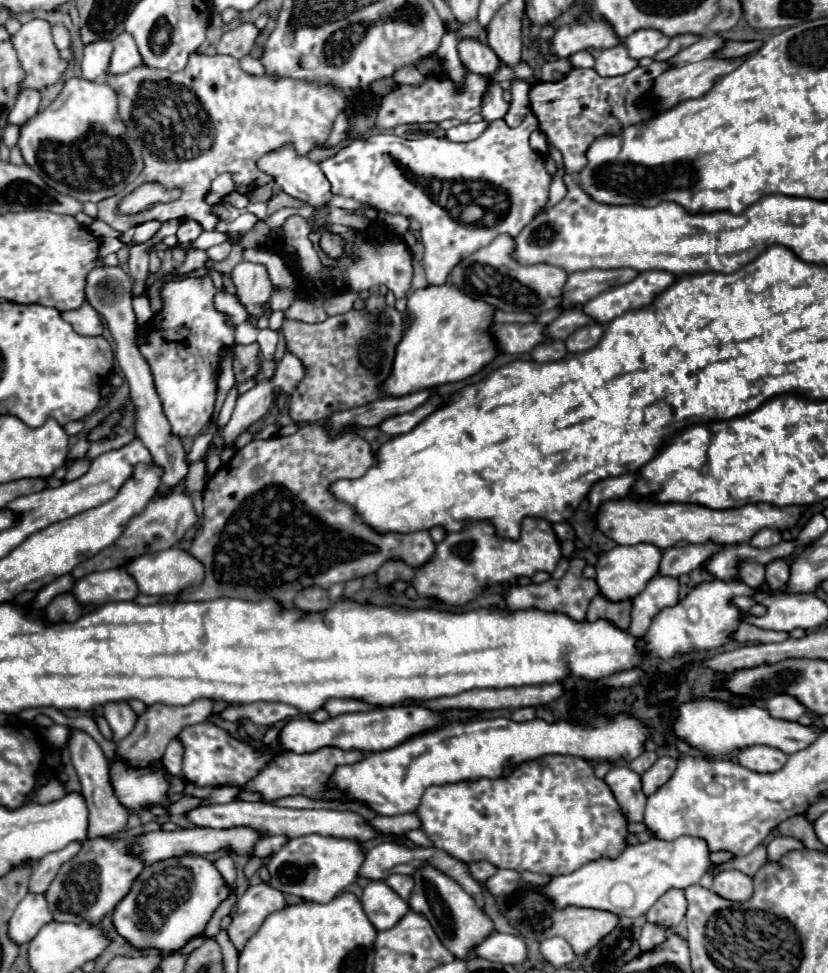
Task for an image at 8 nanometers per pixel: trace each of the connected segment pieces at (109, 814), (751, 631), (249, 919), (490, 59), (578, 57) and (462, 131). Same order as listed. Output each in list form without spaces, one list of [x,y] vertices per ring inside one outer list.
[[[70,730],[68,750],[70,750],[70,760],[76,768],[76,774],[82,784],[82,796],[84,796],[88,812],[90,812],[88,836],[110,836],[110,834],[120,832],[126,826],[130,812],[120,804],[118,796],[114,794],[114,788],[110,782],[110,762],[106,760],[102,748],[84,730]]]
[[[740,624],[732,634],[732,640],[736,642],[782,642],[788,638],[788,632],[764,632],[760,628],[752,628],[752,624]]]
[[[256,884],[246,890],[246,894],[236,902],[234,914],[232,914],[232,924],[228,926],[228,938],[230,942],[242,950],[248,938],[252,938],[266,916],[272,912],[278,912],[286,908],[286,898],[282,892],[268,884]]]
[[[462,40],[458,44],[458,52],[460,52],[460,58],[464,60],[464,66],[474,72],[474,74],[480,74],[484,76],[486,80],[492,80],[494,78],[494,72],[500,64],[498,56],[494,54],[494,50],[478,40]]]
[[[582,50],[582,52],[572,54],[572,56],[570,56],[570,62],[572,62],[572,66],[576,66],[576,68],[592,68],[592,66],[594,66],[594,56],[592,56],[590,52]]]
[[[482,120],[478,124],[460,124],[456,128],[450,128],[446,132],[446,138],[452,140],[452,142],[470,142],[470,140],[476,140],[478,136],[482,136],[482,132],[490,126],[490,122]]]

